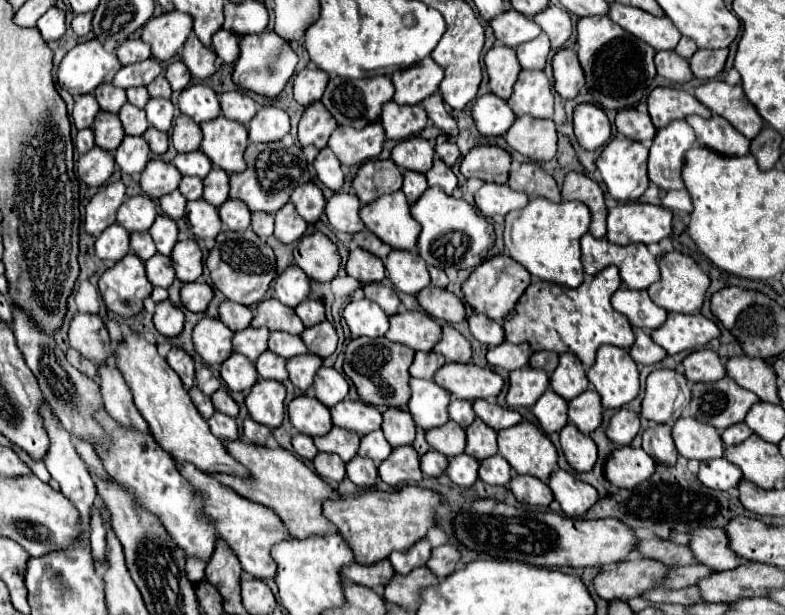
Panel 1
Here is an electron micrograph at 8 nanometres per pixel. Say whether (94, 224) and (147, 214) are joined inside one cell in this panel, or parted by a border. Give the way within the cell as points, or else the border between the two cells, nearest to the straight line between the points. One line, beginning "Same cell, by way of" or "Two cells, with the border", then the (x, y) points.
Two cells, with the border (116, 223), (117, 210), (120, 209), (121, 204), (123, 204), (123, 202), (126, 200), (126, 197)

